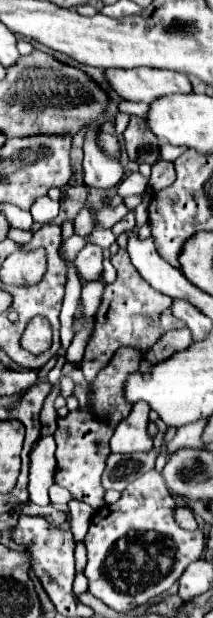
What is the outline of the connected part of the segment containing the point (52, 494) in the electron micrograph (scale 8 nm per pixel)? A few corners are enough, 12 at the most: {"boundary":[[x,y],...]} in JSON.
{"boundary":[[54,483],[49,489],[53,503],[68,503],[70,495],[66,489]]}

